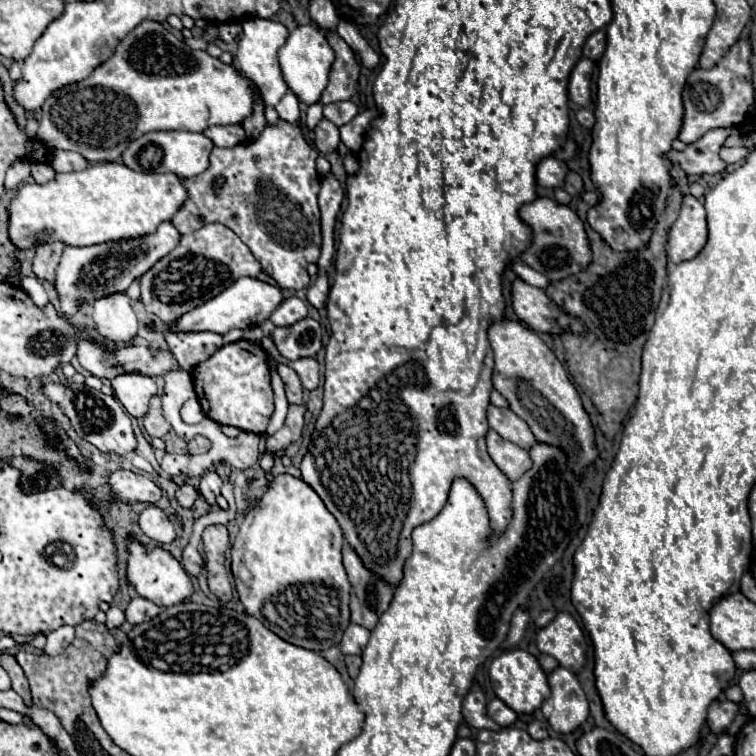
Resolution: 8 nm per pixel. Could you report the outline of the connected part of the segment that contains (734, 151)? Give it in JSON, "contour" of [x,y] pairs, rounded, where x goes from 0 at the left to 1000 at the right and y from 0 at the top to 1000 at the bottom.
{"contour":[[[955,194],[952,200],[952,210],[963,218],[971,218],[971,216],[979,216],[987,205],[992,202],[992,197],[984,197],[984,194]]]}

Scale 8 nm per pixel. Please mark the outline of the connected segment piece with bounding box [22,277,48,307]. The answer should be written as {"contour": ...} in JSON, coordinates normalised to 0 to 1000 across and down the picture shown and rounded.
{"contour":[[[32,366],[32,369],[29,369],[29,380],[32,380],[32,385],[37,385],[37,390],[42,390],[45,401],[48,401],[50,406],[56,406],[56,403],[63,398],[63,390],[61,390],[61,385],[58,385],[58,380],[56,380],[56,374],[53,374],[50,369],[45,369],[45,366]]]}

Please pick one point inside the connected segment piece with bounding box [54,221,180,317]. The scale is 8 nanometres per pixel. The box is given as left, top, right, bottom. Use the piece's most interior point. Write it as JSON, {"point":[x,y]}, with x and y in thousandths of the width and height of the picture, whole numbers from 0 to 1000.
{"point":[112,362]}

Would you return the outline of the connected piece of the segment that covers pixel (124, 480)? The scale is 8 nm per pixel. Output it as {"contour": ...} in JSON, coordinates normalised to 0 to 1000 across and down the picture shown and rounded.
{"contour":[[[153,623],[146,628],[148,652],[161,663],[190,663],[190,665],[209,665],[212,644],[198,634],[180,628],[175,623]]]}

